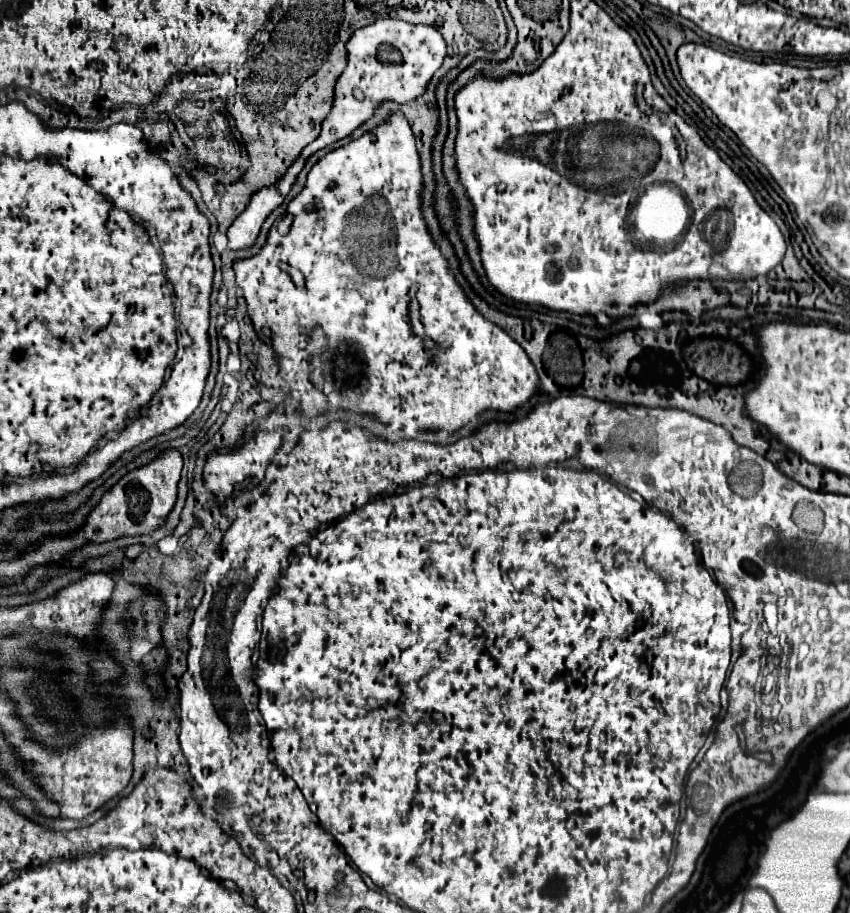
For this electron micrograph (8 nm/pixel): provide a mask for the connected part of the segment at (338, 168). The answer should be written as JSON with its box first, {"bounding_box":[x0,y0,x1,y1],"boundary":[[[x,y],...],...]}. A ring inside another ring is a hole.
{"bounding_box":[233,114,538,438],"boundary":[[[392,114],[384,124],[380,124],[376,130],[364,134],[358,140],[352,140],[350,144],[328,152],[324,158],[320,158],[310,174],[308,174],[308,182],[304,186],[304,190],[290,202],[288,212],[292,216],[292,230],[290,234],[281,235],[276,227],[270,229],[268,242],[264,244],[264,248],[260,250],[260,254],[256,258],[248,258],[248,260],[237,260],[233,264],[236,275],[236,284],[242,288],[244,292],[244,300],[248,304],[248,316],[256,328],[256,332],[260,334],[260,338],[272,342],[276,354],[280,356],[280,368],[282,368],[282,378],[286,382],[292,382],[292,402],[300,402],[300,408],[304,410],[304,414],[308,418],[316,418],[324,408],[330,406],[350,406],[352,414],[362,414],[362,412],[370,412],[376,418],[380,418],[384,424],[392,424],[392,428],[398,428],[404,432],[404,438],[414,438],[418,430],[448,430],[448,432],[456,432],[462,426],[470,426],[476,422],[476,414],[480,414],[482,410],[494,408],[494,410],[502,410],[502,412],[510,412],[514,410],[518,404],[526,402],[538,388],[538,374],[532,366],[532,362],[528,360],[526,352],[520,348],[520,344],[516,344],[498,324],[486,320],[470,302],[470,298],[464,294],[462,286],[456,282],[454,274],[448,268],[448,260],[442,256],[436,240],[432,238],[424,216],[422,216],[422,190],[424,190],[424,180],[422,180],[422,166],[420,166],[420,156],[416,150],[416,142],[414,142],[414,134],[406,122],[404,116]],[[280,264],[288,264],[296,270],[302,272],[304,276],[304,286],[296,286],[292,276],[280,268]],[[376,266],[388,266],[384,272],[392,272],[384,278],[378,278],[382,274],[380,268]],[[418,284],[418,302],[420,302],[420,314],[422,314],[422,324],[426,328],[426,334],[442,344],[442,342],[452,342],[452,346],[446,349],[439,349],[434,354],[424,349],[423,340],[412,332],[410,326],[410,286]],[[322,328],[324,334],[332,340],[332,354],[326,356],[326,372],[324,376],[320,376],[320,386],[314,382],[312,372],[312,354],[306,354],[306,346],[310,342],[308,332]]]}

